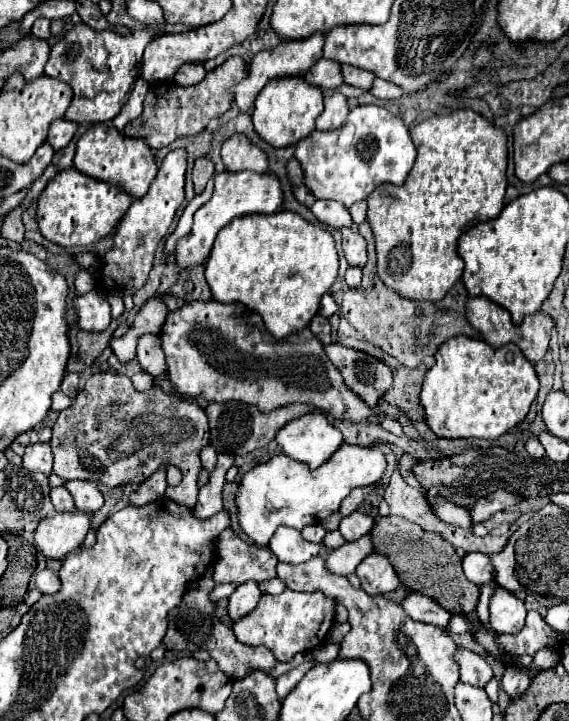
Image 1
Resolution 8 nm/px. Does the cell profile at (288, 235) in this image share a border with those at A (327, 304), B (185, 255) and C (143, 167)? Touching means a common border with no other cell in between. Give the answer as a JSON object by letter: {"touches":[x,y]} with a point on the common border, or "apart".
{"A":{"touches":[320,301]},"B":{"touches":[232,221]},"C":"apart"}

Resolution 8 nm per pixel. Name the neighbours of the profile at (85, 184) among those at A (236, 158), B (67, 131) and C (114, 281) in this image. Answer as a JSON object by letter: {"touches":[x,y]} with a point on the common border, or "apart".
{"A":"apart","B":"apart","C":{"touches":[122,217]}}

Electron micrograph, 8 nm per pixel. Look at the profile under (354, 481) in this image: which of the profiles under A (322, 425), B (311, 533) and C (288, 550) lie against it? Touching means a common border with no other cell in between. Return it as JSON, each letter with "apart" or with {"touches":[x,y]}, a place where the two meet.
{"A":{"touches":[306,463]},"B":{"touches":[309,525]},"C":{"touches":[283,525]}}

